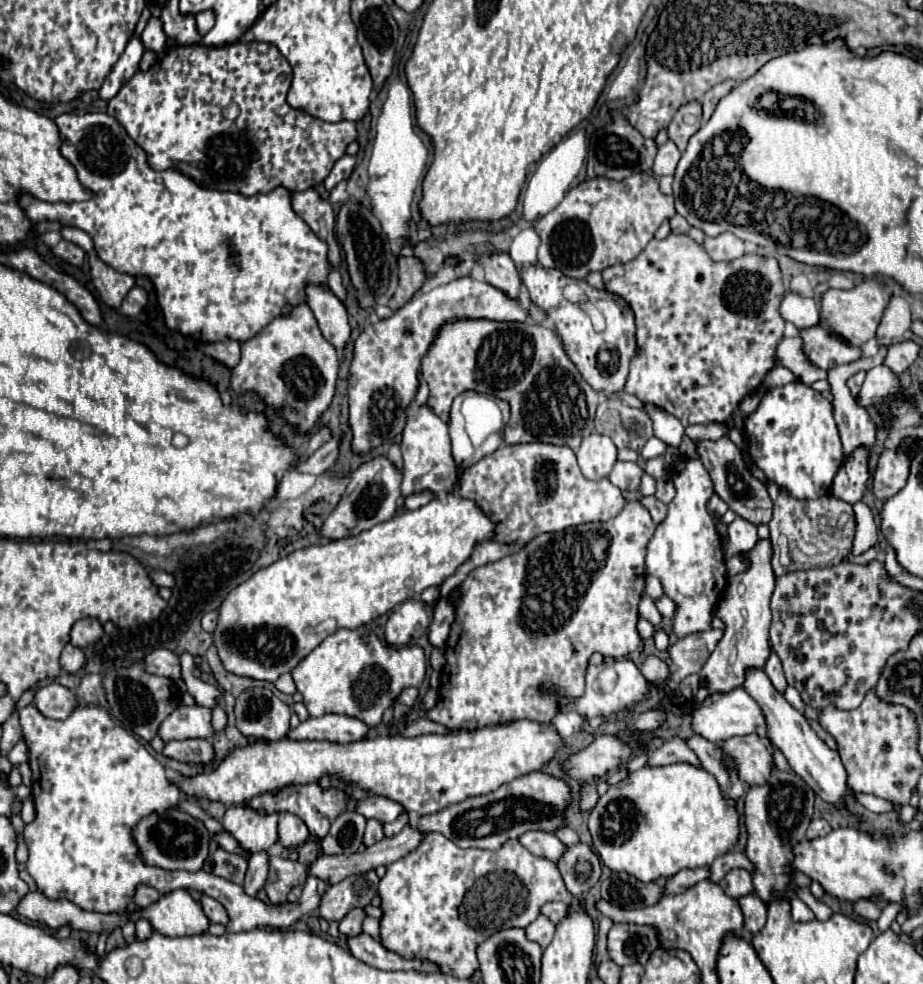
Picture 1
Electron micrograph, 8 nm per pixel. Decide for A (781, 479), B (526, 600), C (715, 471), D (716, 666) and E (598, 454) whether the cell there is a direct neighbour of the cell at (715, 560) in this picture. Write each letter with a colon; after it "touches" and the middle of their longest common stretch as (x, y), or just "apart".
A: apart
B: touches (646, 551)
C: touches (709, 474)
D: touches (722, 595)
E: apart

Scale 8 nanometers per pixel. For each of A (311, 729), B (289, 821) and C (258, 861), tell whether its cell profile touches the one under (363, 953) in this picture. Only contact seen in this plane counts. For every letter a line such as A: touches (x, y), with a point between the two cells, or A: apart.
A: apart
B: apart
C: apart

